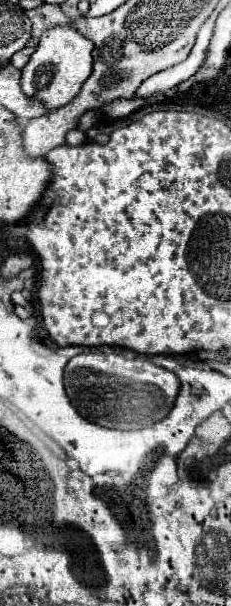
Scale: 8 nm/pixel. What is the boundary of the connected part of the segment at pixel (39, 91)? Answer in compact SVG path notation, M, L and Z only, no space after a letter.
M54 27L52 31L48 31L48 35L42 35L36 53L22 69L24 95L42 101L46 109L68 105L80 93L82 83L92 73L92 49L94 43L72 27Z

